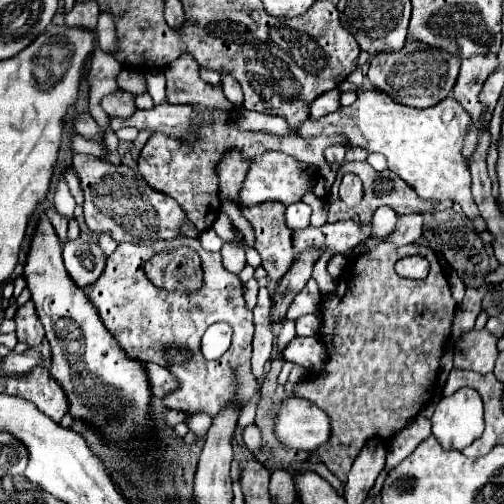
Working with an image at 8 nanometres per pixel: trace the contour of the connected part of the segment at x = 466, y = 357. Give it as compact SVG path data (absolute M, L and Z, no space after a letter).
M470 330L454 346L454 368L474 370L480 374L492 372L498 356L496 338L486 330Z

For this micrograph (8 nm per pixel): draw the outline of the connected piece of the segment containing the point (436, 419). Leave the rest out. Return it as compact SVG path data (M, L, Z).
M460 388L438 402L432 414L432 434L444 448L462 450L482 432L482 398L474 388Z

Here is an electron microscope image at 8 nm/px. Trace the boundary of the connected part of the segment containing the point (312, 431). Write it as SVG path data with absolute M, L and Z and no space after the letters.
M292 396L278 410L276 436L282 444L294 444L290 448L314 452L328 442L332 434L330 418L314 402Z

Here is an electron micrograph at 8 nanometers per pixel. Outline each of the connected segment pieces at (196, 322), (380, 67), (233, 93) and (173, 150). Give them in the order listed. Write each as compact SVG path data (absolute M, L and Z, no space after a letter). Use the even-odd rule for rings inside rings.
M184 236L180 240L158 242L156 246L148 248L136 244L118 244L114 254L110 254L106 260L104 274L92 286L84 286L82 290L98 310L106 330L130 358L156 362L180 382L180 388L164 396L162 402L166 408L188 414L204 412L210 418L216 418L228 406L244 410L258 392L258 382L250 370L254 324L252 312L244 304L242 288L240 278L224 270L218 252L206 252L196 238ZM176 242L194 248L202 260L204 286L192 294L160 290L144 276L142 270L146 260L150 260L158 248L172 248ZM214 322L228 322L234 330L234 338L224 356L218 360L206 360L200 352L200 338Z
M406 42L396 54L380 54L380 58L372 58L368 80L372 86L380 88L400 104L430 108L450 94L458 78L458 70L460 58L452 58L440 50L428 50L428 46L420 46L418 42Z
M222 76L222 88L224 88L224 96L236 105L243 105L243 92L240 84L234 78Z
M226 122L222 126L208 124L208 128L200 128L200 142L196 144L182 144L178 140L172 140L164 134L154 134L146 146L140 152L138 168L144 180L158 192L168 194L174 198L188 214L188 218L194 222L194 226L202 232L212 226L212 222L218 216L220 210L220 196L218 196L218 164L222 162L224 154L230 150L230 146L236 146L244 156L252 158L260 154L260 150L272 148L286 152L310 166L324 168L324 150L334 144L344 144L344 136L314 136L314 138L270 138L270 134L260 134L260 132L240 132L240 130L230 130Z

